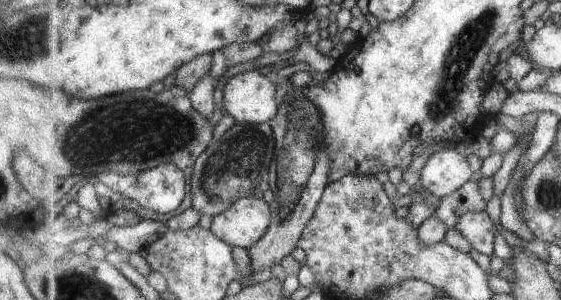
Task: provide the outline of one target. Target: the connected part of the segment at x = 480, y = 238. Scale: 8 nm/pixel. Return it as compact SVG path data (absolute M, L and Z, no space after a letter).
M485 210L466 213L456 227L477 251L485 255L495 253L495 239L497 239L497 227L491 221L489 213Z

